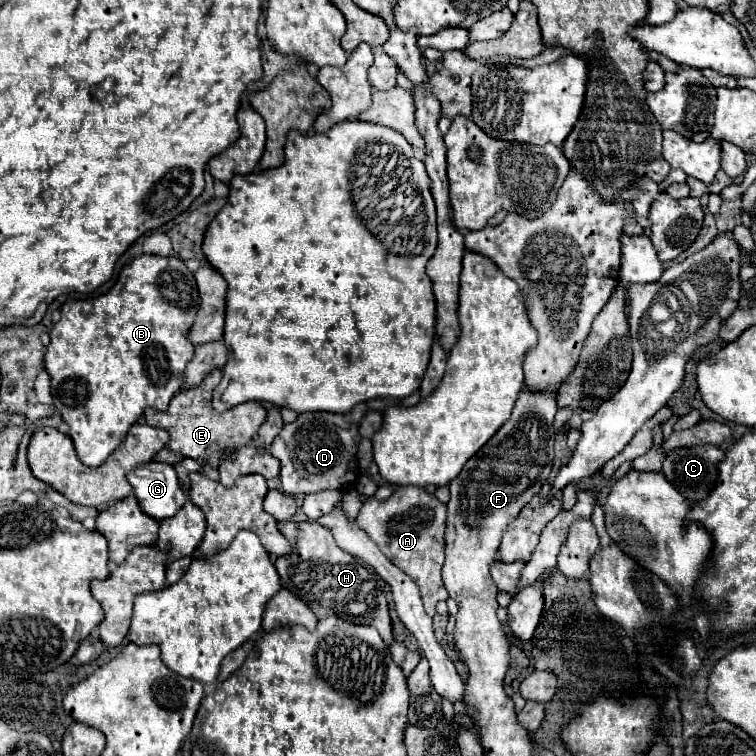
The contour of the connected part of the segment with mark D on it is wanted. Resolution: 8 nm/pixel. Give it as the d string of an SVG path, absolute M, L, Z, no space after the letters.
M362 404L350 412L350 416L338 416L334 412L306 412L298 414L298 418L290 424L284 424L278 440L274 440L270 452L280 460L280 482L286 494L308 494L320 490L342 490L356 482L358 478L358 462L356 450L360 442L358 426L362 422Z

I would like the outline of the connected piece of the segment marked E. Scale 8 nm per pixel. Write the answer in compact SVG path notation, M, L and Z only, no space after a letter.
M214 370L212 374L206 376L206 380L192 390L178 392L170 408L166 412L158 412L154 408L146 408L144 412L144 422L150 424L152 428L164 428L170 434L168 448L174 452L180 452L186 458L194 458L200 464L208 464L212 468L218 468L220 462L224 460L224 454L230 448L240 448L248 446L252 442L252 436L258 432L260 424L266 420L266 410L258 402L244 402L234 406L232 410L218 412L212 408L212 390L220 384L222 372Z

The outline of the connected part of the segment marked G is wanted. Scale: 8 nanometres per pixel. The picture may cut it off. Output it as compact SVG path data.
M148 462L126 474L134 488L134 496L142 510L156 520L174 516L188 500L186 492L178 486L176 470L170 464Z

